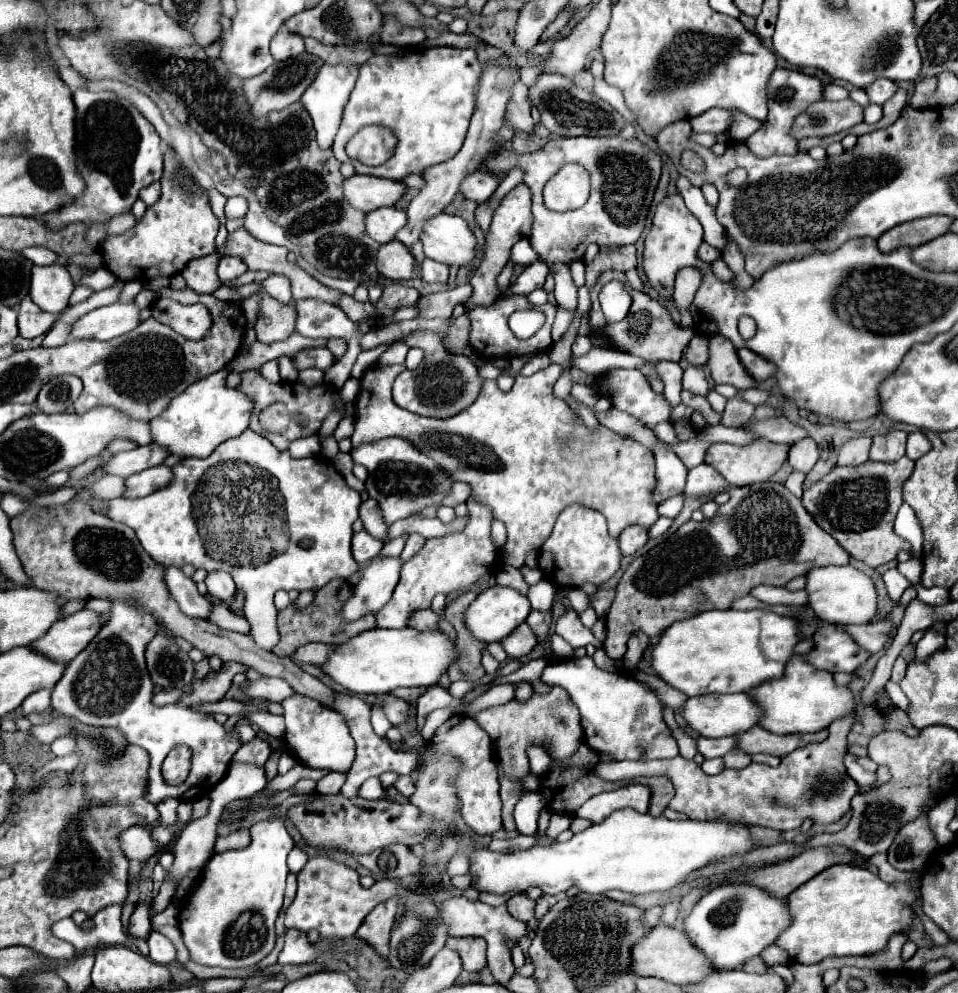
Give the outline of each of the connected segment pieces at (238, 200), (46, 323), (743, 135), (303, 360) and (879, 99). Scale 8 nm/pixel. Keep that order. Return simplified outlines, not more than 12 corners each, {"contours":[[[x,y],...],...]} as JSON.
{"contours":[[[241,196],[227,200],[225,216],[239,218],[247,212],[247,202]],[[29,296],[21,300],[19,334],[37,338],[49,332],[59,314],[41,312]],[[733,110],[733,124],[729,128],[731,140],[745,142],[761,128],[753,120]],[[325,346],[309,348],[293,358],[299,370],[325,372],[335,356]],[[879,78],[865,88],[871,104],[885,104],[897,84]]]}

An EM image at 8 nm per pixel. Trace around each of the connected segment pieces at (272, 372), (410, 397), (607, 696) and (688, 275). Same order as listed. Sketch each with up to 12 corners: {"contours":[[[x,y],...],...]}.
{"contours":[[[277,360],[263,364],[260,372],[264,378],[279,383]],[[437,332],[405,340],[425,352],[393,382],[397,406],[451,418],[483,386],[467,356],[445,350]],[[589,656],[541,676],[569,692],[585,742],[616,761],[673,758],[657,696]],[[697,268],[677,272],[673,298],[683,316],[691,322],[687,306],[701,286]]]}

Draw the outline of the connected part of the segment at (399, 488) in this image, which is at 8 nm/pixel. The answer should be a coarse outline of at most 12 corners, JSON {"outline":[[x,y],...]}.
{"outline":[[407,440],[351,450],[387,526],[439,504],[449,476]]}

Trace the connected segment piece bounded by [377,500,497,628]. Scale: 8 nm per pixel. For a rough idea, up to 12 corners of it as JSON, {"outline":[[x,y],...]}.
{"outline":[[469,500],[463,532],[403,564],[377,626],[407,628],[433,596],[491,572],[493,516]]}

